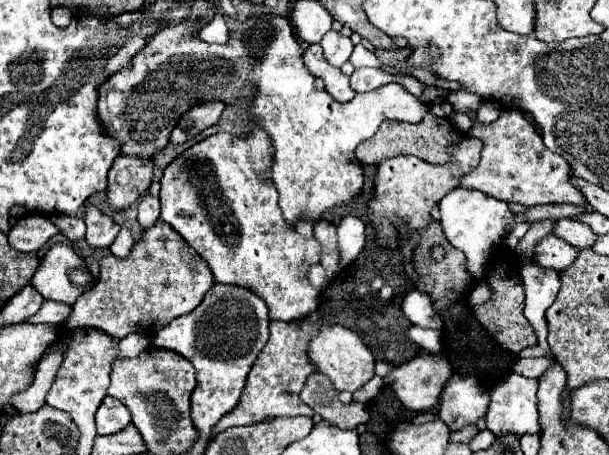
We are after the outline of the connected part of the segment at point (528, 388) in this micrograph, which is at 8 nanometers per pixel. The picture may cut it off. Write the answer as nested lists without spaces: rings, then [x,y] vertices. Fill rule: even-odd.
[[[508,375],[508,379],[492,389],[492,401],[488,407],[488,429],[494,435],[534,435],[540,433],[540,421],[538,421],[538,409],[536,409],[536,391],[538,391],[538,379],[526,379],[522,375]]]

